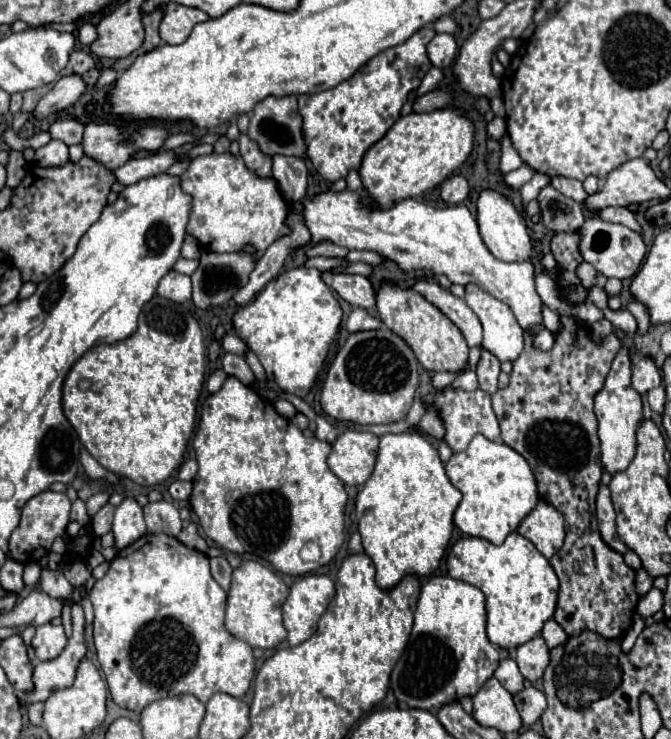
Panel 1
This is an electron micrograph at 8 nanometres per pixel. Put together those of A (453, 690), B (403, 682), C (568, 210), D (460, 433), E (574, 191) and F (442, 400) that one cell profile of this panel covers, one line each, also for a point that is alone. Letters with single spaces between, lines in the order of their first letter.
A B
C
D F
E

